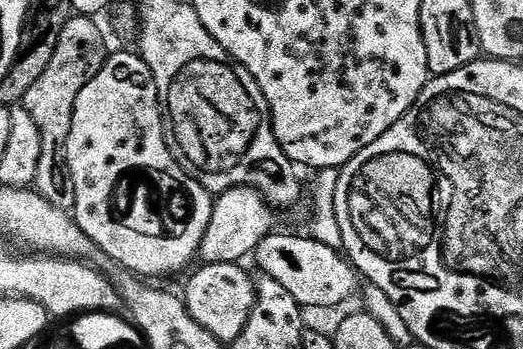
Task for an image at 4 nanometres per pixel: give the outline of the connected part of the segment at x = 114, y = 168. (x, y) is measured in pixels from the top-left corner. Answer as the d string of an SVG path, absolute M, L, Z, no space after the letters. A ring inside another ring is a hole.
M125 51L119 52L118 55L110 54L105 60L103 69L99 69L99 73L95 73L95 77L93 77L91 81L89 81L87 85L83 87L83 92L79 93L79 98L75 103L75 114L72 117L71 134L67 141L67 159L70 186L73 186L75 189L75 205L71 208L71 214L73 218L77 220L79 229L83 229L83 233L87 237L91 237L93 244L95 244L97 248L99 248L99 250L102 251L105 256L107 256L110 264L116 265L116 263L118 263L118 265L121 266L123 270L125 270L125 273L132 273L134 276L144 277L149 281L157 281L157 278L159 278L160 275L173 275L176 273L176 271L183 270L184 267L192 261L192 259L195 259L195 256L198 254L198 252L200 252L201 242L207 233L207 225L211 221L214 196L203 185L199 185L199 181L189 178L187 181L187 186L193 190L193 199L197 199L197 211L195 213L191 229L189 231L185 231L185 235L181 235L181 239L139 241L138 239L133 239L131 237L131 233L129 231L125 231L125 227L117 227L117 223L113 223L113 219L109 219L109 187L113 187L113 179L117 179L117 175L121 175L121 171L125 171L125 167L165 167L167 169L175 169L175 174L178 175L178 177L183 177L186 175L185 171L181 167L177 166L175 157L171 153L171 149L165 140L165 117L161 114L161 102L159 101L157 90L155 89L155 77L151 73L151 69L147 69L147 65L141 60L140 54L132 54L133 55L128 55L128 53Z

